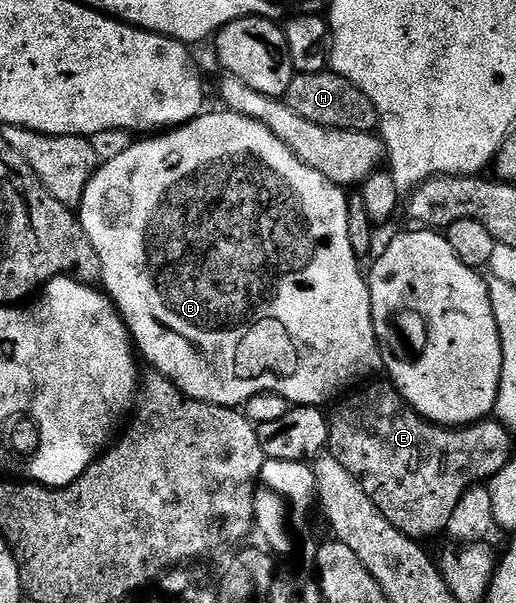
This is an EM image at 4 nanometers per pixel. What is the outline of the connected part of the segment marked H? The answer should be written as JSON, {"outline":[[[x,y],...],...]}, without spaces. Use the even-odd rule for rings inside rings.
{"outline":[[[324,70],[317,74],[297,74],[289,86],[285,103],[301,118],[309,118],[317,126],[375,132],[379,126],[379,115],[369,98],[353,82],[341,78],[336,72]]]}

